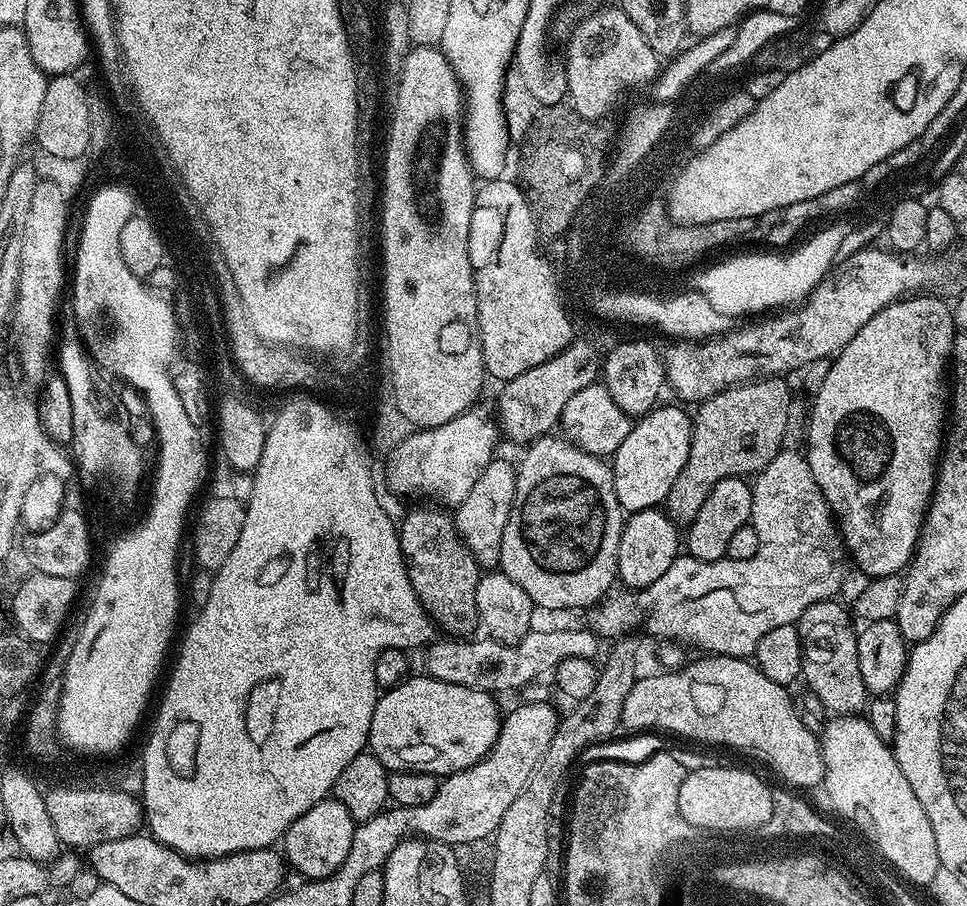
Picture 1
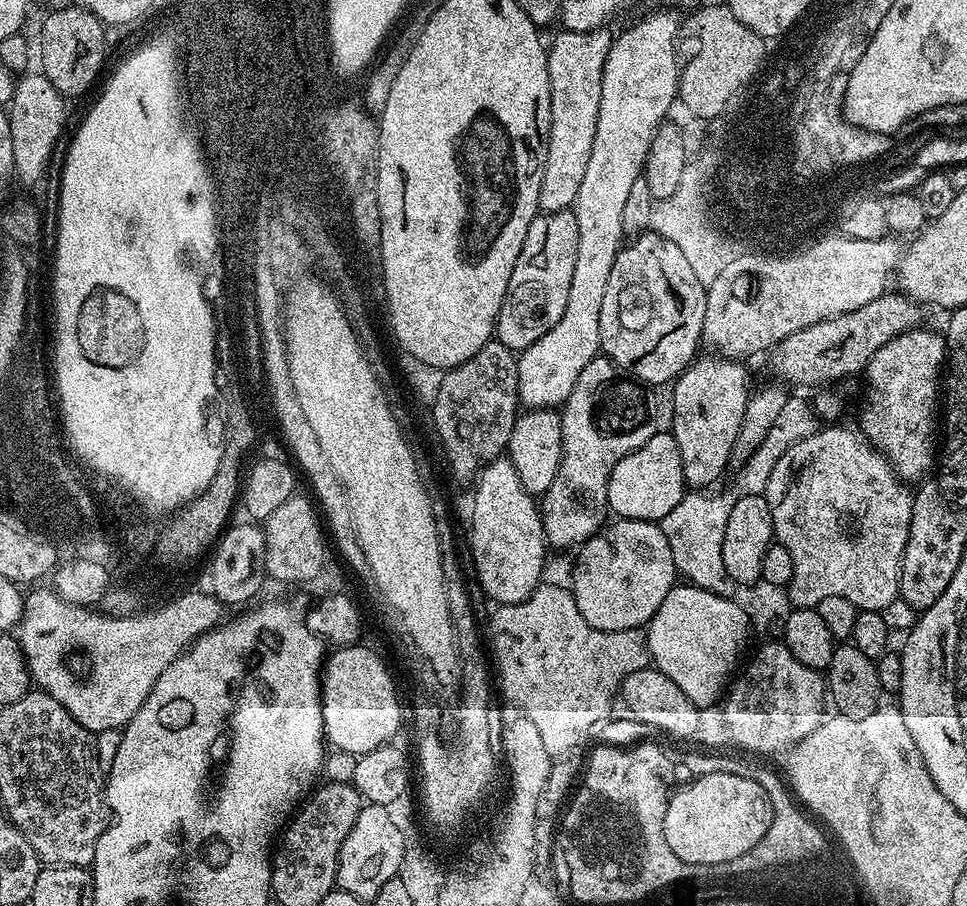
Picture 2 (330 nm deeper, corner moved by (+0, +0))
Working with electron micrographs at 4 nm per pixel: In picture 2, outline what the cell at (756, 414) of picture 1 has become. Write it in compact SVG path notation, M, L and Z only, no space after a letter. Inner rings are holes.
M903 294L892 295L879 296L874 298L874 302L866 302L866 306L858 306L858 310L843 312L834 318L826 318L822 322L814 322L814 326L806 326L794 334L790 334L790 338L786 338L781 344L777 344L771 353L771 356L773 355L772 364L776 367L777 374L785 376L785 378L780 378L787 381L789 385L820 384L816 386L824 386L827 385L824 384L827 380L840 380L843 376L854 375L855 372L856 375L863 373L870 362L870 358L874 358L874 354L878 354L878 350L882 350L882 346L886 346L886 342L898 338L903 332L908 332L921 323L921 305L917 304L915 300L909 300Z

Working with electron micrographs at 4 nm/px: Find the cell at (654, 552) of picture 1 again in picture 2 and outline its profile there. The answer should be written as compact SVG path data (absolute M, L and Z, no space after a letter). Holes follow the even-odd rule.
M719 354L701 355L692 361L672 388L672 437L678 442L682 454L682 474L685 485L692 490L704 490L724 471L729 471L730 454L746 414L750 387L748 372L741 361Z

